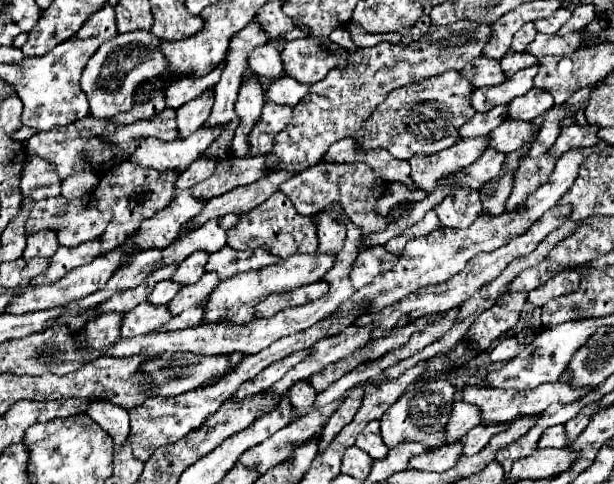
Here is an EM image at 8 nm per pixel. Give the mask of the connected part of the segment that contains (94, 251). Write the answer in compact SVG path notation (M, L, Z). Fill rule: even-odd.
M87 240L85 244L79 244L79 248L59 246L59 250L55 252L49 268L33 278L33 286L57 282L69 270L83 266L83 264L89 264L99 254L99 250L101 250L101 240Z

